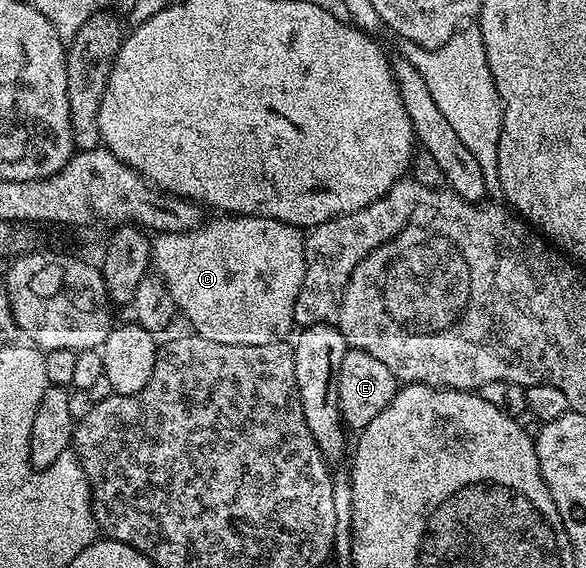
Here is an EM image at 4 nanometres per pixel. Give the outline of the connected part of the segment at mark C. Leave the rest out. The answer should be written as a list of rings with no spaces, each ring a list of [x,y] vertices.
[[[221,215],[218,221],[206,220],[197,229],[186,233],[158,233],[151,241],[151,269],[170,292],[171,299],[176,305],[176,312],[189,320],[194,334],[203,339],[211,339],[211,343],[227,343],[243,347],[259,347],[267,343],[286,340],[294,332],[295,299],[299,299],[299,287],[303,287],[305,274],[305,239],[306,234],[295,225],[282,221],[272,221],[266,217],[243,217],[240,215]]]

